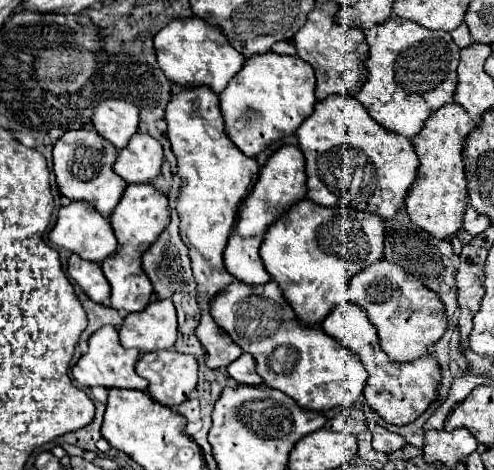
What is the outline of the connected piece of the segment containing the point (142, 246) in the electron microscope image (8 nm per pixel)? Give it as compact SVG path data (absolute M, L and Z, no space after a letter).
M152 184L146 186L128 186L122 200L114 208L110 216L112 230L118 238L118 250L102 262L102 270L106 280L112 286L112 308L126 310L126 312L140 312L152 300L152 284L140 268L140 258L148 250L148 246L162 234L162 230L170 222L170 208L168 198L156 190Z

